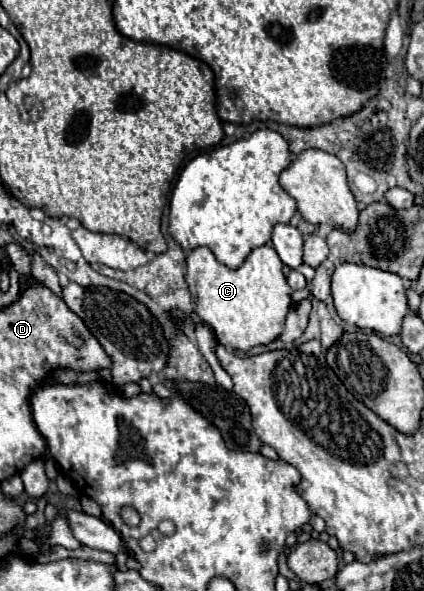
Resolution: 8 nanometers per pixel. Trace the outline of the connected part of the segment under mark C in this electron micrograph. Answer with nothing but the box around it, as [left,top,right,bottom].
[186,245,292,351]

